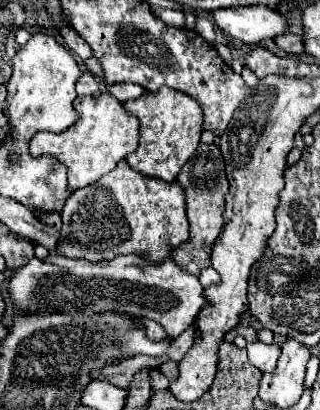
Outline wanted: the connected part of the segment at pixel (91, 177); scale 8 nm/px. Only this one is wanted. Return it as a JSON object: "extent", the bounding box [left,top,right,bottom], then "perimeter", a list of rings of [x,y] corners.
{"extent":[30,93,138,193],"perimeter":[[[100,93],[94,97],[78,97],[74,109],[80,113],[80,119],[62,133],[36,133],[30,139],[30,155],[52,155],[68,169],[68,187],[70,193],[88,185],[98,183],[98,179],[112,171],[126,155],[138,147],[138,119],[126,115],[122,103],[110,93]]]}

